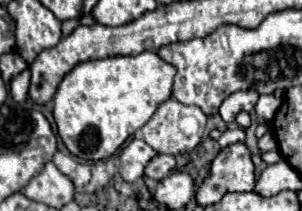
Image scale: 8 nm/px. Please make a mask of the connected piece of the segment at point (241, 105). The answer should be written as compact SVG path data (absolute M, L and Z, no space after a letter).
M238 91L238 93L232 93L220 107L220 117L226 121L226 123L234 123L236 115L240 111L252 111L254 105L258 101L258 93L254 91Z

